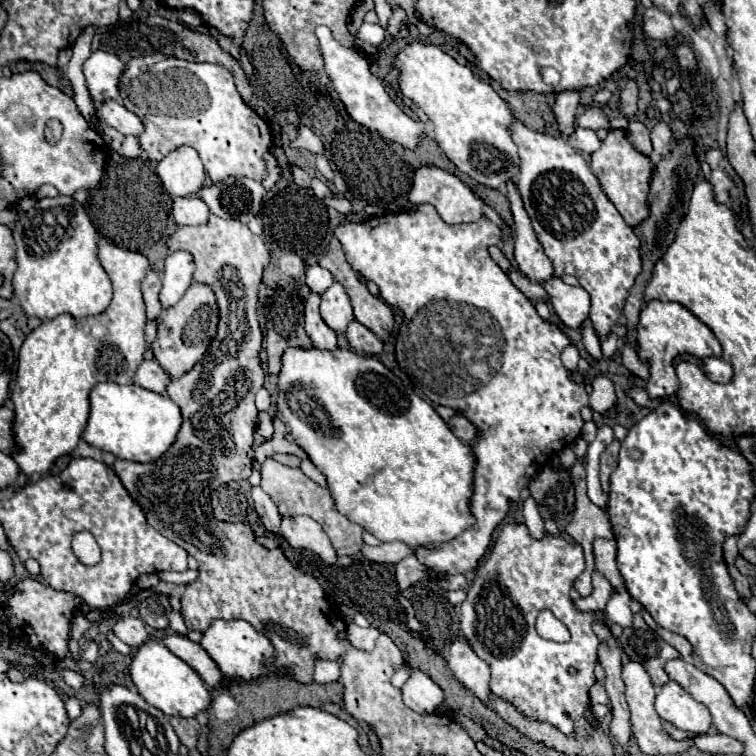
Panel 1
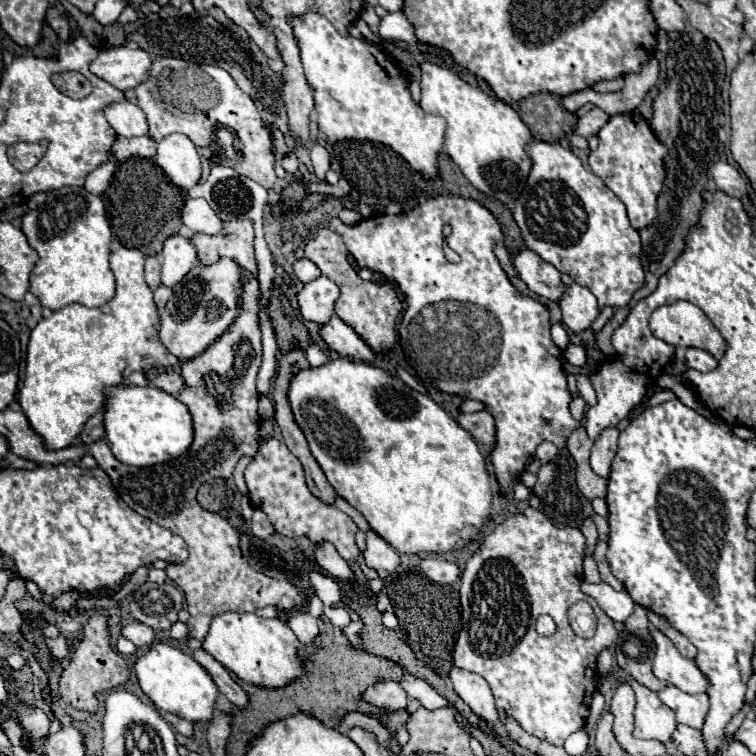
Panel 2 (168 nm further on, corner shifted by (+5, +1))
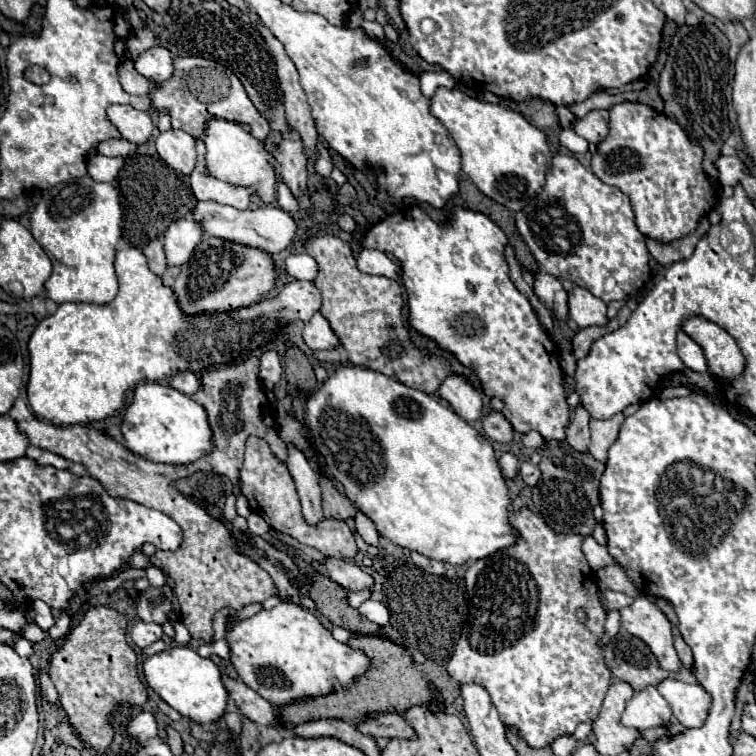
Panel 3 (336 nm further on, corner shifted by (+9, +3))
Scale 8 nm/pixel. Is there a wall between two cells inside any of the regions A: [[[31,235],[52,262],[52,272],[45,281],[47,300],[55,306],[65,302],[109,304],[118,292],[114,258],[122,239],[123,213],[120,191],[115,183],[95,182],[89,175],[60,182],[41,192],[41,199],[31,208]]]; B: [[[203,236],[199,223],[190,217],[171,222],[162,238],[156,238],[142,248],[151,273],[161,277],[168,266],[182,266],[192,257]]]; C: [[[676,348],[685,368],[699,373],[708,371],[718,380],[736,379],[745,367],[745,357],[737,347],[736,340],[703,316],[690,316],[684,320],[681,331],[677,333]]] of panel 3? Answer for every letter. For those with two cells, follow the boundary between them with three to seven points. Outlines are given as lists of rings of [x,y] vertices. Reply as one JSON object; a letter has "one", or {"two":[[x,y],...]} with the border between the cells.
{"A":"one","B":{"two":[[162,238],[163,253],[168,265]]},"C":{"two":[[681,331],[684,331],[700,347],[707,362],[707,370]]}}

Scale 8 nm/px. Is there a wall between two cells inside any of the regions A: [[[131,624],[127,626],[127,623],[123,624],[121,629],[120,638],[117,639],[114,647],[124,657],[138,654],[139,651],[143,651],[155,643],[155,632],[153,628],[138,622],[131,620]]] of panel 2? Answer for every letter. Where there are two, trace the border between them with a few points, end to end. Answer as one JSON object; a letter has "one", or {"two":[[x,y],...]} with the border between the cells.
{"A":{"two":[[120,635],[126,637],[140,650]]}}

